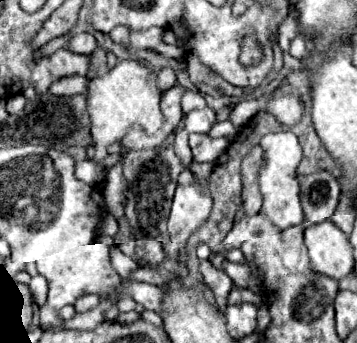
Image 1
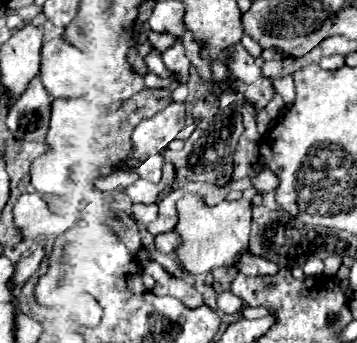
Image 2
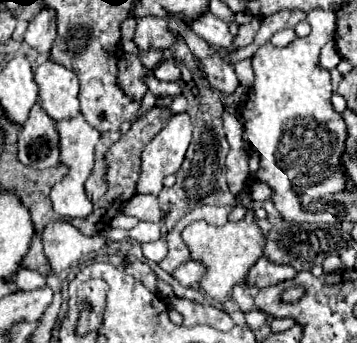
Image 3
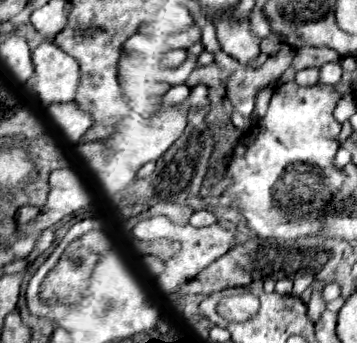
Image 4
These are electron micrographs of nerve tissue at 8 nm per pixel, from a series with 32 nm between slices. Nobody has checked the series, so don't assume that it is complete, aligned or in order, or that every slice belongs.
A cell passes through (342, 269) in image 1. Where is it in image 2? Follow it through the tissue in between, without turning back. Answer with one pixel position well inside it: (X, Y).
(62, 67)

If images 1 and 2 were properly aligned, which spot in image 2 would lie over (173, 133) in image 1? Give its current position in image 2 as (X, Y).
(174, 189)

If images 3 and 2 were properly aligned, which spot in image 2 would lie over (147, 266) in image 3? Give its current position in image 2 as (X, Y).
(134, 224)

